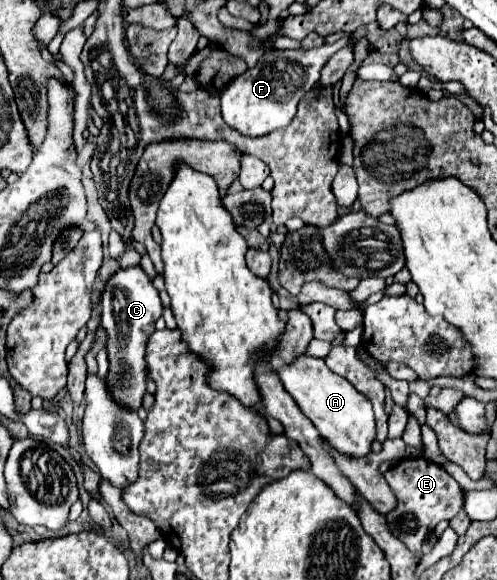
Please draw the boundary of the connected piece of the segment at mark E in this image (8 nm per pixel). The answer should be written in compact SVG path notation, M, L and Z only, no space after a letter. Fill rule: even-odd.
M403 458L383 476L399 500L397 508L387 514L389 528L393 530L393 536L401 538L401 542L405 542L405 546L409 546L409 550L413 550L415 554L421 552L423 540L435 530L441 520L455 518L463 508L461 486L439 464L427 458Z

